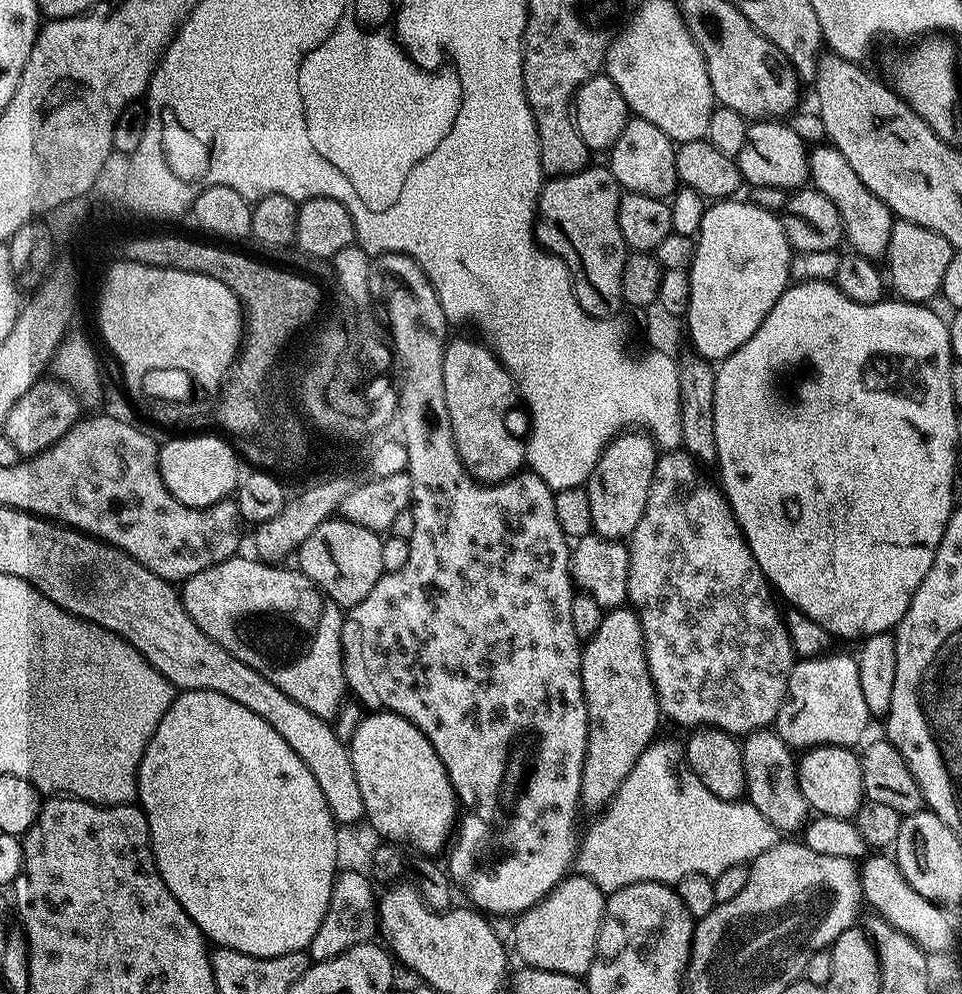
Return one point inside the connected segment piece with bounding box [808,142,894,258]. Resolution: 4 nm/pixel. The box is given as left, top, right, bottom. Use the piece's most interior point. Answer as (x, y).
(868, 222)

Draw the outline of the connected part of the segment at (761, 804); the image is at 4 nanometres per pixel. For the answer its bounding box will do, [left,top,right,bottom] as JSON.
[742,727,810,834]

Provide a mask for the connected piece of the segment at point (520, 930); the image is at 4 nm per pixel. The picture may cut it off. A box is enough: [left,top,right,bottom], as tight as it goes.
[516,874,606,977]

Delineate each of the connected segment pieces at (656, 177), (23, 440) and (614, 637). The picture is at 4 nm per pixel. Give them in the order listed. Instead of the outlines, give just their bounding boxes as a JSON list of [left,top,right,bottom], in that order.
[[610,118,678,198],[2,378,81,458],[580,606,662,814]]

